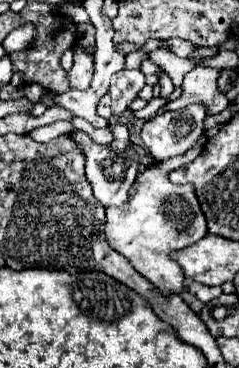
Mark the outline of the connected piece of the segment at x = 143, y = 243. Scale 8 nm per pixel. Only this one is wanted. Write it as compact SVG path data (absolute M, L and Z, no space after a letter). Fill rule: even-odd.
M202 136L202 140L186 154L148 166L142 174L138 174L136 182L132 184L128 202L120 208L106 210L104 234L106 234L108 244L116 252L120 252L162 294L170 294L170 292L180 294L180 290L184 288L184 274L182 274L180 266L174 264L174 260L170 258L170 252L198 242L208 232L206 218L200 210L194 186L192 184L174 184L168 178L168 174L172 170L184 166L186 162L192 162L202 152L204 142L206 142L206 138Z

